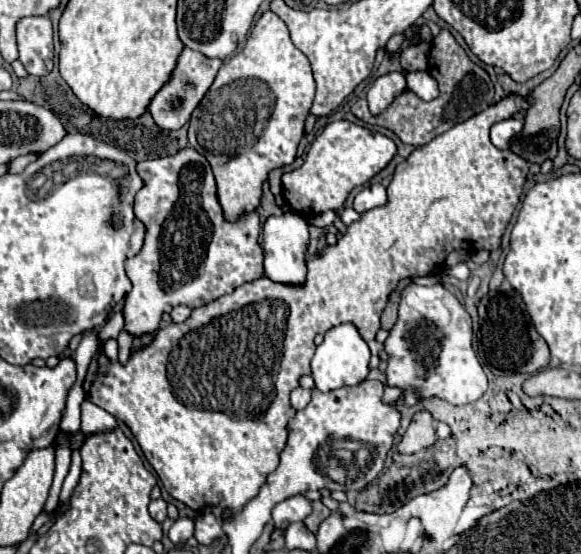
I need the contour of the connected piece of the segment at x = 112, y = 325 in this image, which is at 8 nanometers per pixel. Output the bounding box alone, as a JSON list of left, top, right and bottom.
[99,311,123,343]

